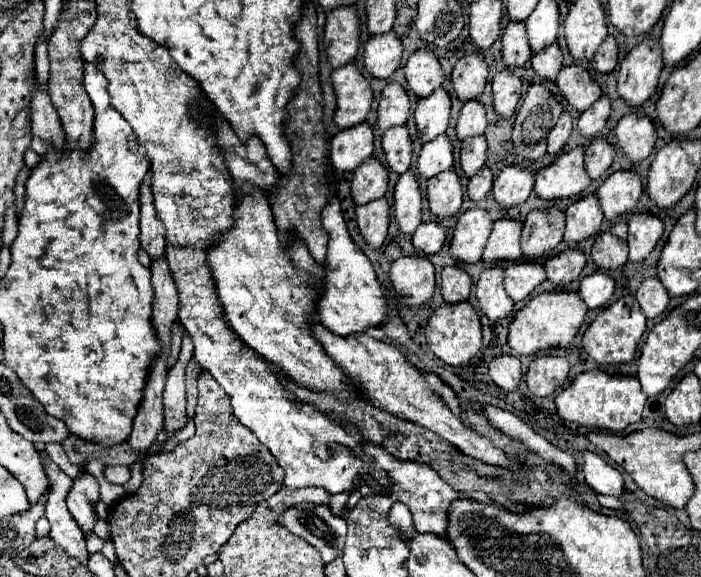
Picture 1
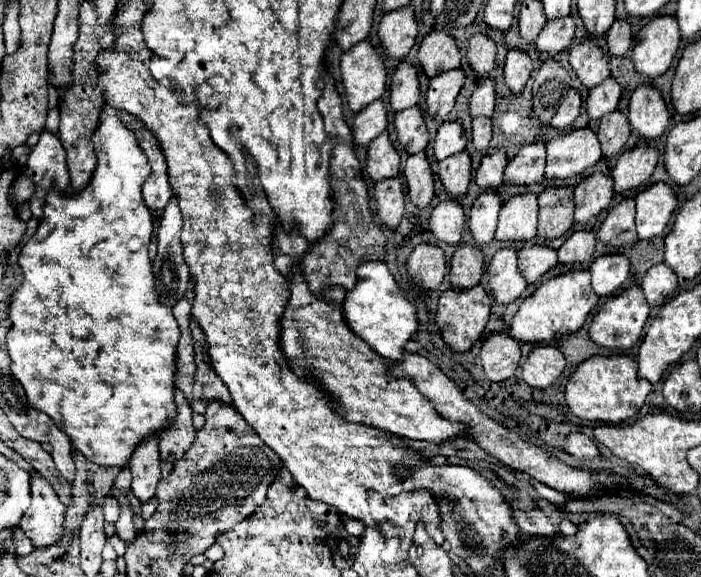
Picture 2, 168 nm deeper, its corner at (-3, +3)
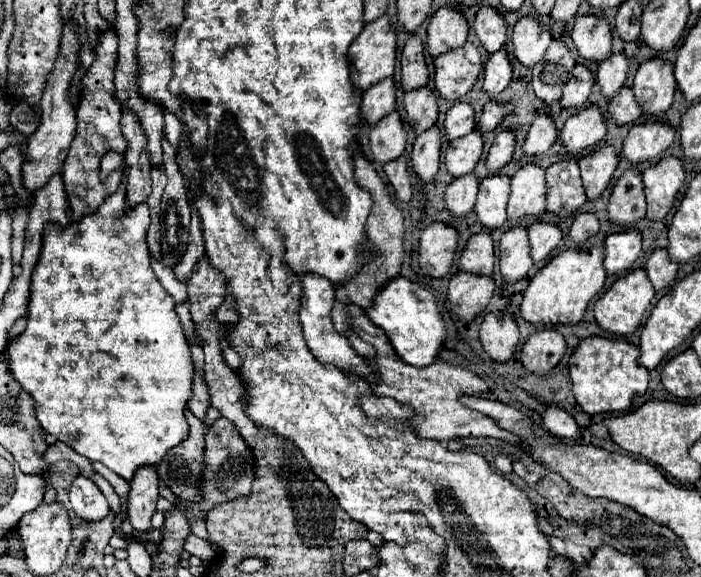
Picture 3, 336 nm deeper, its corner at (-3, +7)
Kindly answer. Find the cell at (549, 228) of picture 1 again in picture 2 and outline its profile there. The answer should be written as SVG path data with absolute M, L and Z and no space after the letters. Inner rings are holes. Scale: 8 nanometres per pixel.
M554 187L540 193L538 237L548 241L562 237L574 223L574 189Z

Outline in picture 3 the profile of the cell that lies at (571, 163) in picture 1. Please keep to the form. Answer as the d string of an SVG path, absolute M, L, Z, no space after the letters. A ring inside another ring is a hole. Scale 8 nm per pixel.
M588 107L578 111L564 123L564 129L558 133L558 141L570 155L578 155L580 151L600 143L604 135L606 123L602 111L598 107Z

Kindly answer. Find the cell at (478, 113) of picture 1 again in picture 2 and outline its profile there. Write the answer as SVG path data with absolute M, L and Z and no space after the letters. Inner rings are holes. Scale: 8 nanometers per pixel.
M490 77L482 79L478 87L474 89L470 97L470 115L492 115L494 113L494 103L496 103L496 91L494 91L494 81Z

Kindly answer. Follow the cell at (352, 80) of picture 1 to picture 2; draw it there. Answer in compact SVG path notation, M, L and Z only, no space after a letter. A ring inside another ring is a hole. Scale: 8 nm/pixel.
M368 39L342 53L340 69L346 99L354 113L382 97L386 89L386 65Z

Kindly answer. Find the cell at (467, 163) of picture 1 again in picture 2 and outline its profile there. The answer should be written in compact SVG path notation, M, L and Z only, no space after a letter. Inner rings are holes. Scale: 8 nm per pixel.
M478 117L472 123L472 143L478 151L488 151L488 143L492 139L492 119Z

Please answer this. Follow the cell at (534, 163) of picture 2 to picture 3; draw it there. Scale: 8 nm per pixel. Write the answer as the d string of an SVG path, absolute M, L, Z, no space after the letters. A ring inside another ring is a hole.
M540 115L528 135L526 135L526 141L524 141L524 155L526 157L538 157L538 155L544 155L556 141L556 125L554 121L548 117L548 115Z

